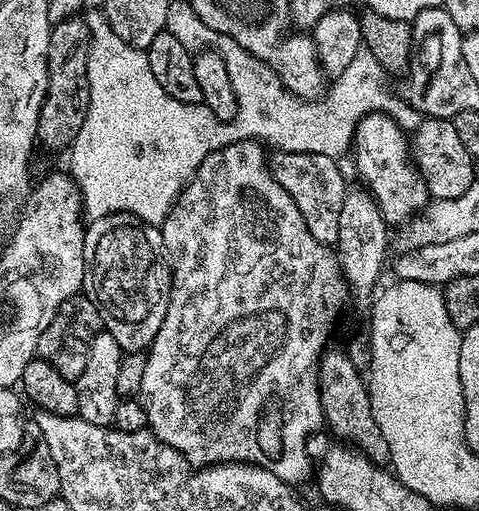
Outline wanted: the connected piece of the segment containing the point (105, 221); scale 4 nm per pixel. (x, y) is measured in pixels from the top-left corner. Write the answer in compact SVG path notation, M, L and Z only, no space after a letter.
M111 214L87 223L84 232L83 293L100 309L103 329L118 340L121 351L139 354L152 345L158 328L168 311L168 297L172 294L172 267L166 257L164 232L133 214Z

